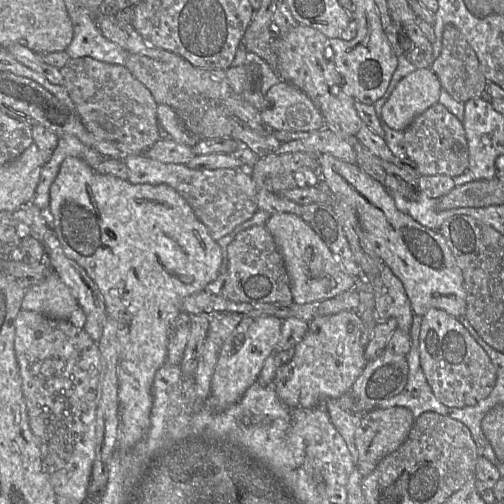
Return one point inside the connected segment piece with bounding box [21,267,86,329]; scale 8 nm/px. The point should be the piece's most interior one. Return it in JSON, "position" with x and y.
{"position":[50,296]}

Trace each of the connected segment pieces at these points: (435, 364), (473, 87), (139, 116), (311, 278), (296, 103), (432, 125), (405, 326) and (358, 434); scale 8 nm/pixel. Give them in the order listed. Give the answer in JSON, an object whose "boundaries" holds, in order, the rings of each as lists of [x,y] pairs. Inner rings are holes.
{"boundaries":[[[[431,308],[422,316],[419,355],[422,370],[437,399],[449,407],[480,404],[494,381],[490,357],[454,316]]],[[[452,24],[443,28],[441,51],[430,69],[438,77],[441,87],[457,102],[465,103],[469,99],[481,97],[488,82],[480,69],[476,53],[458,28]]],[[[88,56],[70,58],[60,69],[63,86],[75,104],[83,124],[91,121],[108,131],[114,142],[123,144],[132,155],[144,155],[160,138],[157,103],[151,92],[122,65],[98,61]]],[[[271,214],[265,224],[285,265],[291,285],[291,300],[310,303],[333,297],[353,288],[354,280],[316,232],[298,215]]],[[[287,81],[274,84],[265,98],[268,106],[260,112],[261,119],[274,131],[308,132],[325,127],[309,97]]],[[[440,102],[418,115],[403,131],[406,154],[416,164],[420,175],[447,175],[452,178],[468,170],[468,145],[463,124]]],[[[384,264],[371,283],[371,300],[379,318],[394,318],[397,328],[410,333],[413,310],[402,282]]],[[[379,407],[366,413],[359,421],[355,432],[359,474],[368,474],[379,461],[397,449],[409,436],[415,420],[412,412],[403,407]]]]}

